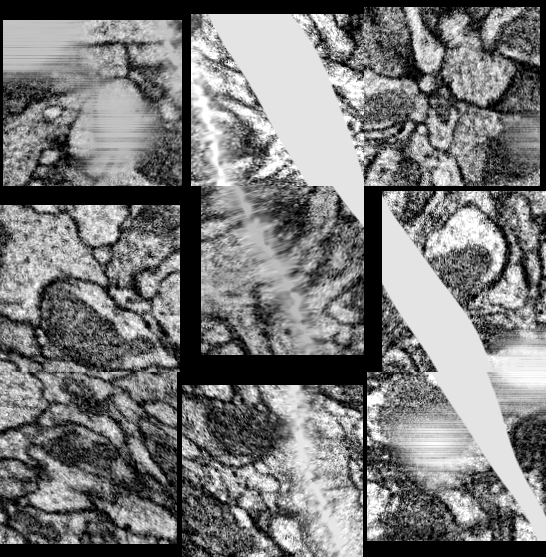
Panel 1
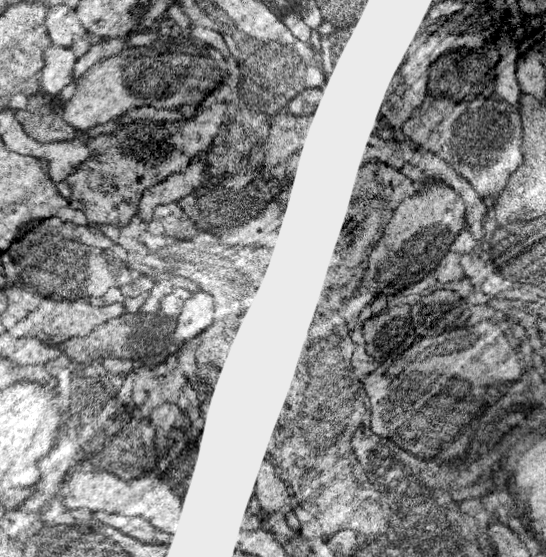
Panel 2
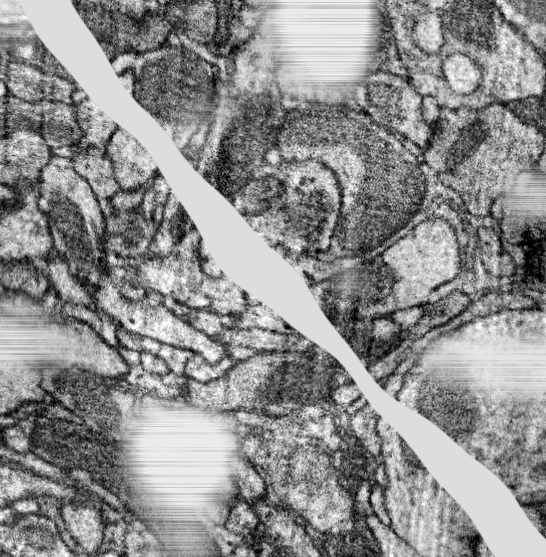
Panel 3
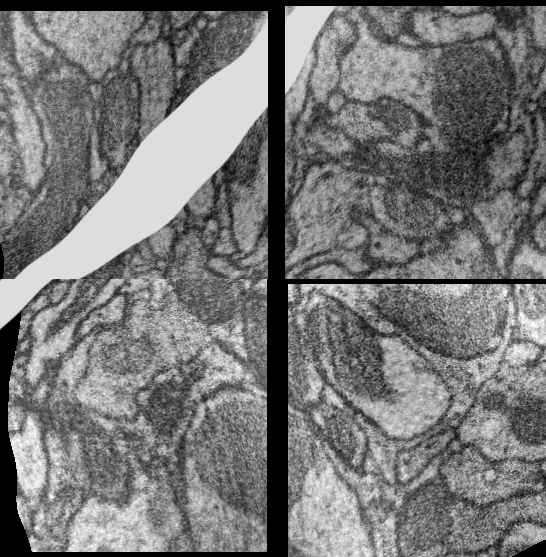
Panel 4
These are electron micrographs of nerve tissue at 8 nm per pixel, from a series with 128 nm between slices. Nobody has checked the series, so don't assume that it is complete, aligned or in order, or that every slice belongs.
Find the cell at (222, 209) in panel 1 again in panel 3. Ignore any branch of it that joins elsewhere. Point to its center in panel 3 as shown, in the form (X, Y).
(158, 194)

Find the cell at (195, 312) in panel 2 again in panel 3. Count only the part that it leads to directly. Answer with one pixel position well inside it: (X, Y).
(183, 276)

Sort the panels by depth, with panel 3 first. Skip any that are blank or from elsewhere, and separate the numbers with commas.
3, 4, 1, 2

